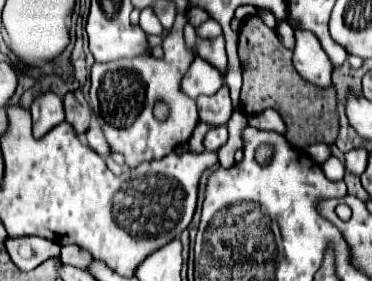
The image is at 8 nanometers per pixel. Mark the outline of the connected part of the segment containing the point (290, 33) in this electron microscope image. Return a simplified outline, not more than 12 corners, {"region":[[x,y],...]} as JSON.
{"region":[[288,21],[277,27],[282,44],[293,50],[295,35]]}

